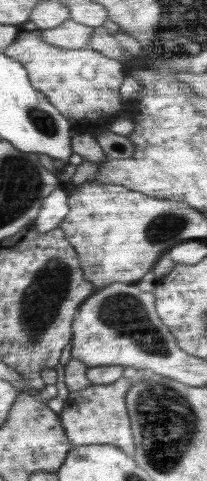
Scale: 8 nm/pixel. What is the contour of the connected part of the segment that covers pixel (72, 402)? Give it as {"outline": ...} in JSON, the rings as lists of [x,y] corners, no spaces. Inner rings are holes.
{"outline":[[[121,377],[109,385],[91,385],[79,392],[70,392],[62,413],[58,414],[61,427],[63,427],[69,443],[75,445],[89,445],[89,443],[109,443],[120,447],[129,453],[129,457],[135,455],[135,443],[127,405],[125,405],[125,395],[133,387],[131,379]]]}

